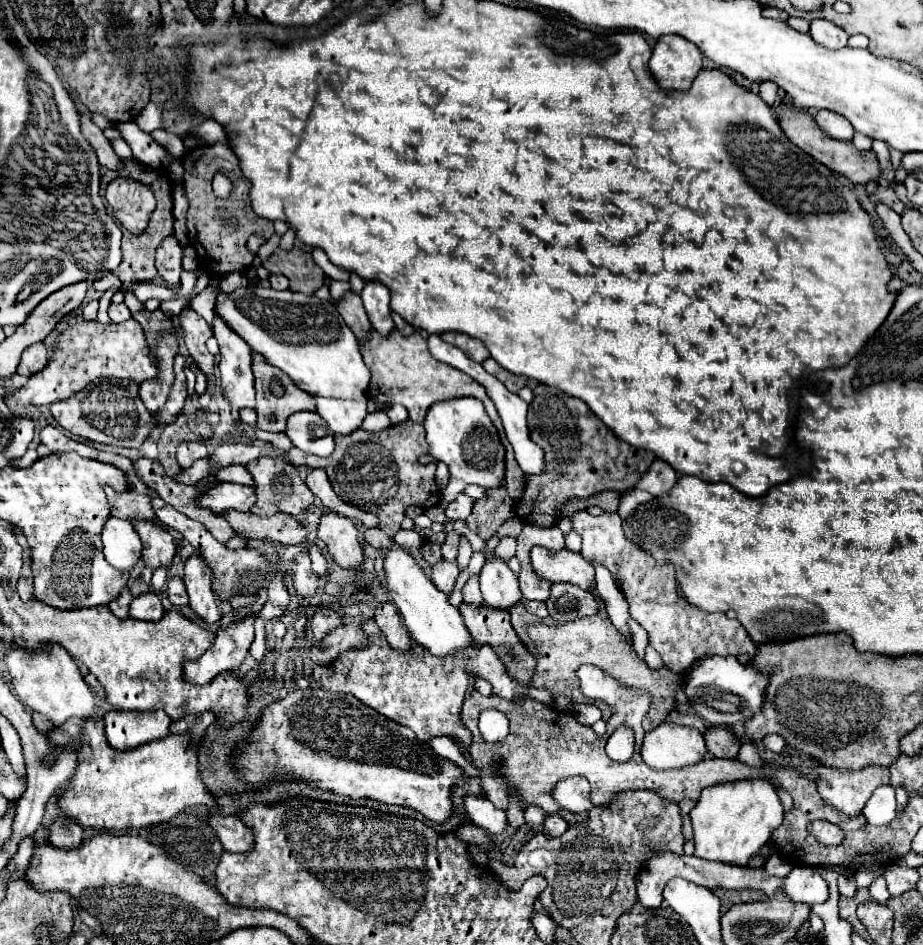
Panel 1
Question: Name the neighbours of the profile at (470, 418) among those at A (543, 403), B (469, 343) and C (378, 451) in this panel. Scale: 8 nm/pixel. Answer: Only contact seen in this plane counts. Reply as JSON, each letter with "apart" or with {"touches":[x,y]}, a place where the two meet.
{"A":"apart","B":"apart","C":{"touches":[425,438]}}

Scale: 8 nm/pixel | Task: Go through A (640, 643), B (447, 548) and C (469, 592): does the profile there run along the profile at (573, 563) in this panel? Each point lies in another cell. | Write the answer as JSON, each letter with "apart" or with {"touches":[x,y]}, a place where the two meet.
{"A":"apart","B":"apart","C":"apart"}

